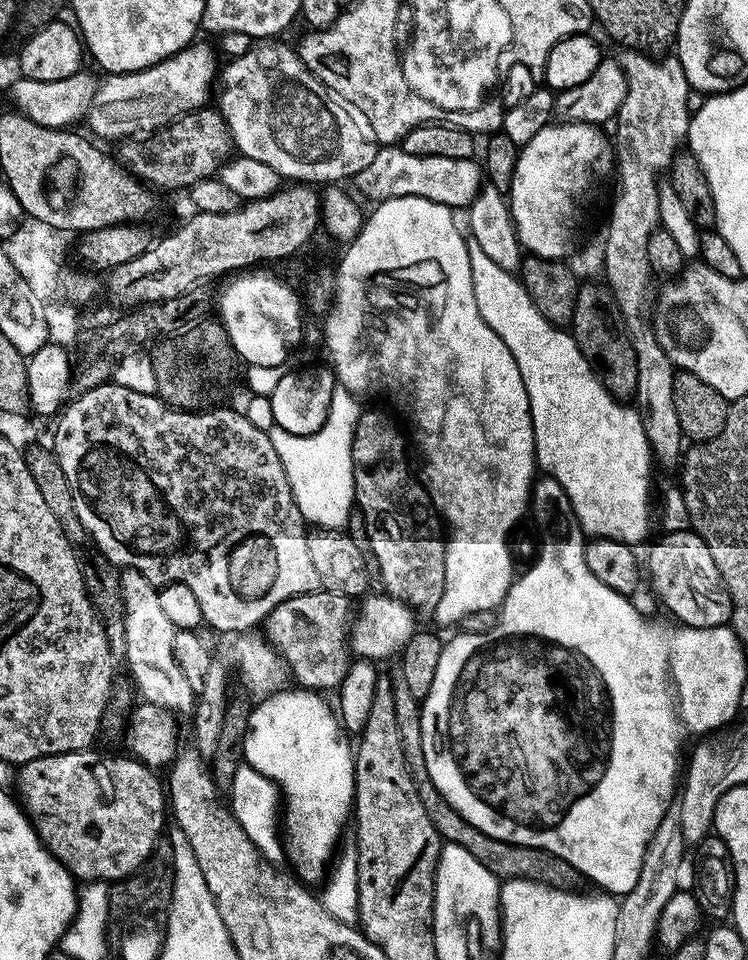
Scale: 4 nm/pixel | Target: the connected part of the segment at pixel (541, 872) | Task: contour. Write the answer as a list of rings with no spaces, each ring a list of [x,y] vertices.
[[[400,686],[400,696],[394,698],[394,715],[398,721],[398,738],[402,738],[402,754],[406,758],[414,790],[418,790],[418,798],[422,798],[422,806],[426,806],[426,814],[430,814],[430,822],[434,822],[434,830],[438,830],[441,841],[462,846],[462,850],[478,858],[478,862],[482,862],[482,866],[486,866],[486,870],[490,870],[490,874],[494,874],[497,881],[529,880],[538,882],[542,886],[550,886],[554,890],[579,893],[582,877],[579,870],[570,866],[570,862],[566,862],[558,854],[550,854],[541,848],[527,848],[521,844],[490,838],[490,834],[482,834],[474,826],[470,826],[470,822],[466,822],[466,818],[462,818],[462,814],[458,814],[458,810],[454,810],[454,806],[450,806],[450,802],[442,798],[442,794],[436,789],[426,770],[426,758],[422,754],[420,706],[421,701],[416,700],[414,694],[410,694],[410,689],[407,686]]]

